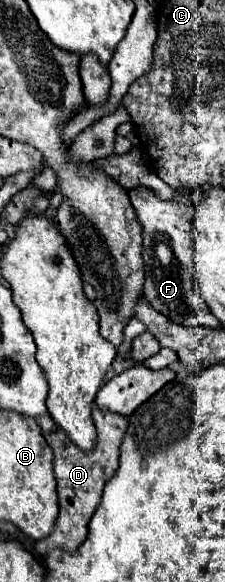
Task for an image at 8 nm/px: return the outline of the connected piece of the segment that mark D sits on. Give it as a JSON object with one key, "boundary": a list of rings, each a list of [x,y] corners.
{"boundary":[[[94,407],[92,411],[96,429],[98,429],[98,445],[92,451],[80,451],[74,443],[66,441],[66,435],[58,429],[52,433],[46,433],[46,441],[54,451],[54,475],[58,483],[58,501],[60,501],[60,513],[54,525],[54,531],[50,537],[40,539],[34,549],[42,557],[46,557],[52,549],[62,549],[66,553],[78,551],[78,547],[86,541],[88,535],[88,521],[94,515],[94,509],[100,503],[104,483],[116,473],[118,459],[120,459],[120,445],[124,439],[124,433],[128,429],[128,419],[124,415],[114,415],[110,411],[98,411]]]}

